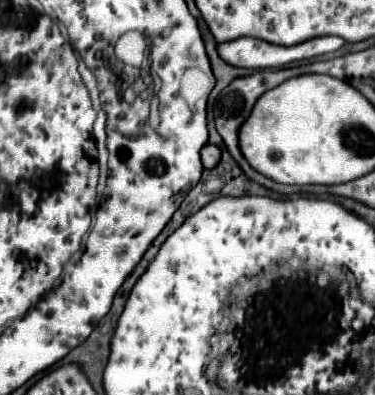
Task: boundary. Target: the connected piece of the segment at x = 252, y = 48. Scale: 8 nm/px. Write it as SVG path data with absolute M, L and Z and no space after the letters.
M240 37L240 39L228 41L228 43L216 45L216 51L218 51L218 55L220 55L226 63L232 63L234 67L270 69L270 67L282 67L282 65L292 63L292 61L310 59L310 57L318 57L318 55L330 53L330 51L340 49L342 45L344 45L344 39L342 39L342 37L314 37L314 39L308 39L308 41L298 43L298 45L290 45L290 47L272 45L272 43L266 43L266 41L262 41L262 39L254 39L254 37Z

